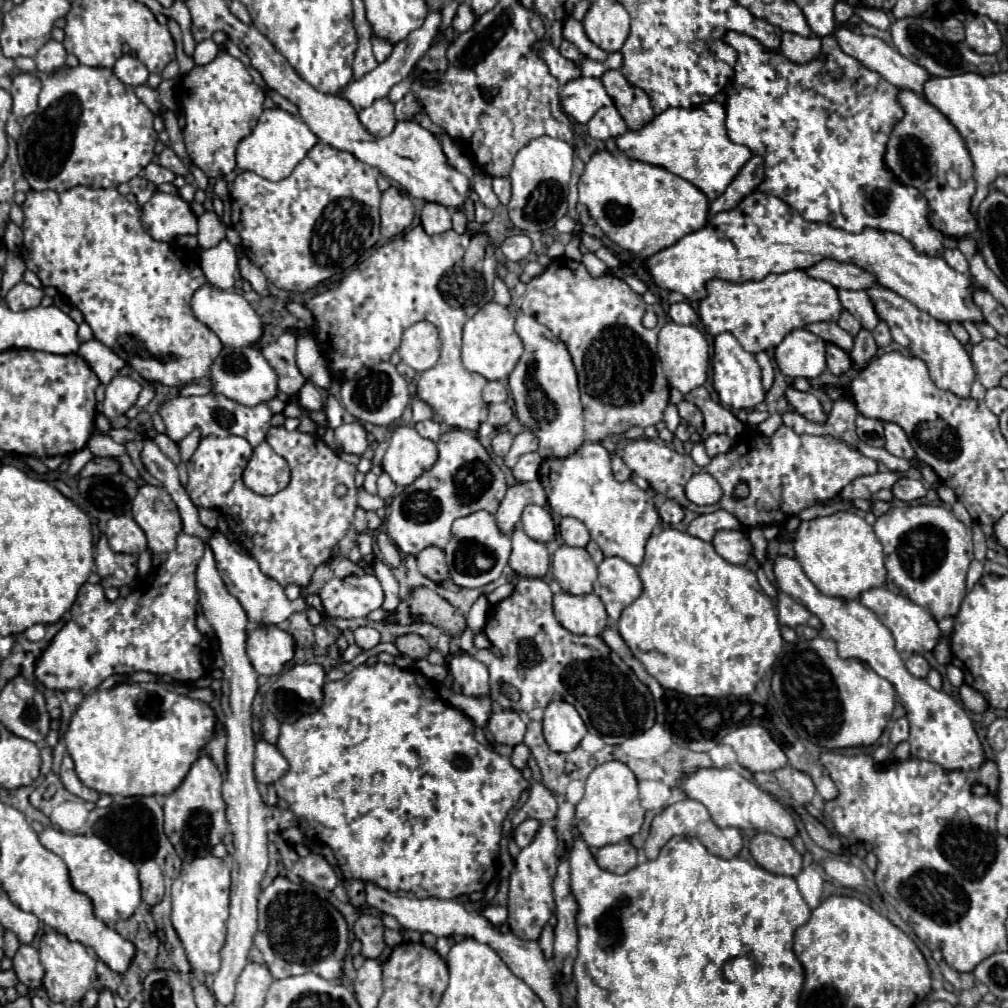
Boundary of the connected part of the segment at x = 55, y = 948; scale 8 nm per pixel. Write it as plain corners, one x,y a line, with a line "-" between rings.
48,932
40,942
40,962
46,970
44,988
52,1002
76,1002
80,1000
92,980
96,978
96,960
88,954
88,950
80,942
70,942
64,934

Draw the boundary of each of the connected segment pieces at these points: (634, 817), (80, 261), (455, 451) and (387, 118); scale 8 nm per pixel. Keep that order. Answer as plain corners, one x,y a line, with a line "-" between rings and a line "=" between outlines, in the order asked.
618,760
596,766
586,780
586,794
576,806
574,824
580,830
584,842
594,848
606,844
618,844
632,838
644,822
644,808
638,798
638,782
634,772
=
76,186
62,194
52,190
30,190
22,210
24,242
20,256
26,262
26,268
40,278
42,286
54,286
82,312
92,328
94,340
108,346
148,382
184,386
192,380
210,376
212,362
224,346
206,324
196,320
190,308
190,300
194,292
206,284
206,276
196,256
176,244
148,236
140,224
138,204
128,202
128,198
114,188
96,190
90,186
=
450,430
438,442
438,460
416,482
404,488
388,506
386,534
396,542
400,552
416,556
428,546
444,550
450,540
450,526
456,518
478,510
496,514
506,492
506,476
490,458
478,438
464,430
=
380,98
372,106
360,110
358,118
374,136
388,136
396,126
394,104
388,98

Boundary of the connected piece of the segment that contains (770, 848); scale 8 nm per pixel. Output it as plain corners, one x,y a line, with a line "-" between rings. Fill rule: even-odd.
756,834
750,840
750,854
758,866
772,874
798,876
802,870
802,856
786,838
774,834

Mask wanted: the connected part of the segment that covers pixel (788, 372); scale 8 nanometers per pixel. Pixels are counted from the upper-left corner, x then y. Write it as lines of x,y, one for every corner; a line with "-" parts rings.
792,330
774,350
780,372
788,378
816,378
826,368
826,344
808,330

